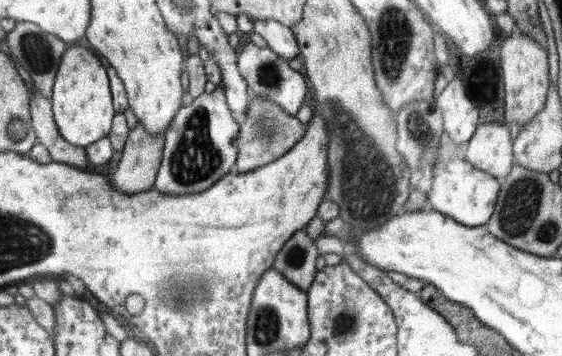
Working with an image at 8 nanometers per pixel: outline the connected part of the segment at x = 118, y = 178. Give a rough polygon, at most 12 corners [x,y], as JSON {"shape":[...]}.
{"shape":[[129,130],[120,163],[107,175],[125,193],[151,190],[163,134]]}

